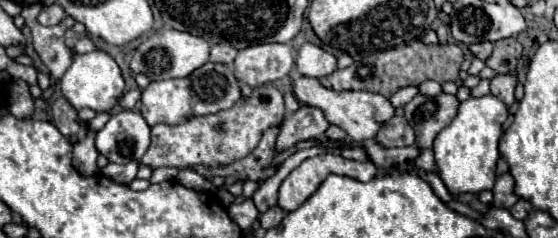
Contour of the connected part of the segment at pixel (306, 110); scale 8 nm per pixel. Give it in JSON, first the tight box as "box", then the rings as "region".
{"box":[278,106,330,150],"region":[[[300,106],[294,114],[286,116],[282,122],[282,130],[278,134],[278,150],[288,150],[300,140],[310,140],[310,138],[320,138],[324,136],[326,128],[330,122],[326,120],[324,112],[314,106]]]}

